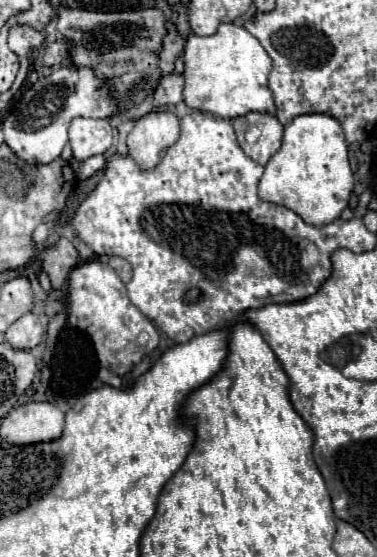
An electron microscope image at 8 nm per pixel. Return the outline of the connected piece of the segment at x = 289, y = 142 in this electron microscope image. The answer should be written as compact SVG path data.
M305 113L285 125L281 149L271 155L259 181L259 195L269 203L289 207L309 225L325 225L341 215L353 191L353 171L347 157L341 123L325 113Z

